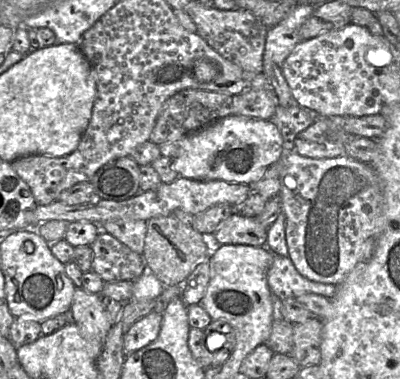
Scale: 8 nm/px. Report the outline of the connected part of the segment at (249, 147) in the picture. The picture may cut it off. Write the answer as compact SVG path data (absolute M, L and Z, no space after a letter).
M229 115L178 140L159 145L162 156L169 157L180 177L193 180L223 180L253 184L260 180L283 154L283 138L270 120Z

